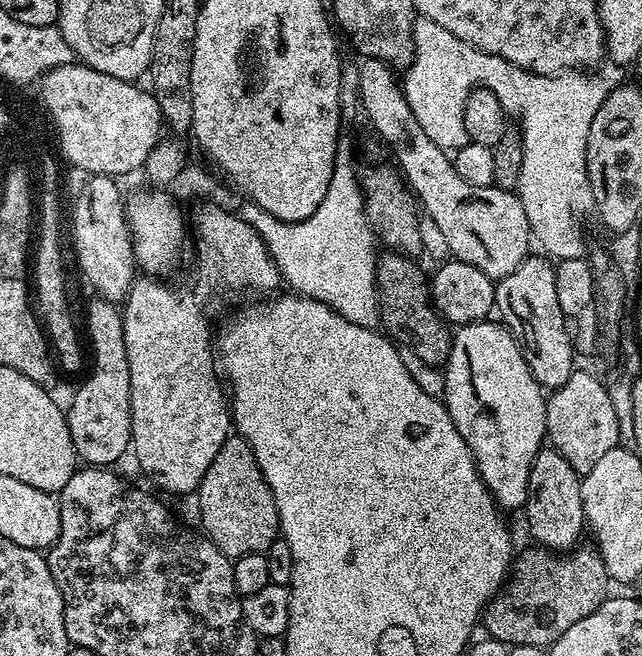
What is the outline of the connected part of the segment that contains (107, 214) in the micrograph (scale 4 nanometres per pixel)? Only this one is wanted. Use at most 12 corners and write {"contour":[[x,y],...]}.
{"contour":[[92,176],[72,208],[76,264],[119,305],[138,279],[125,201]]}

